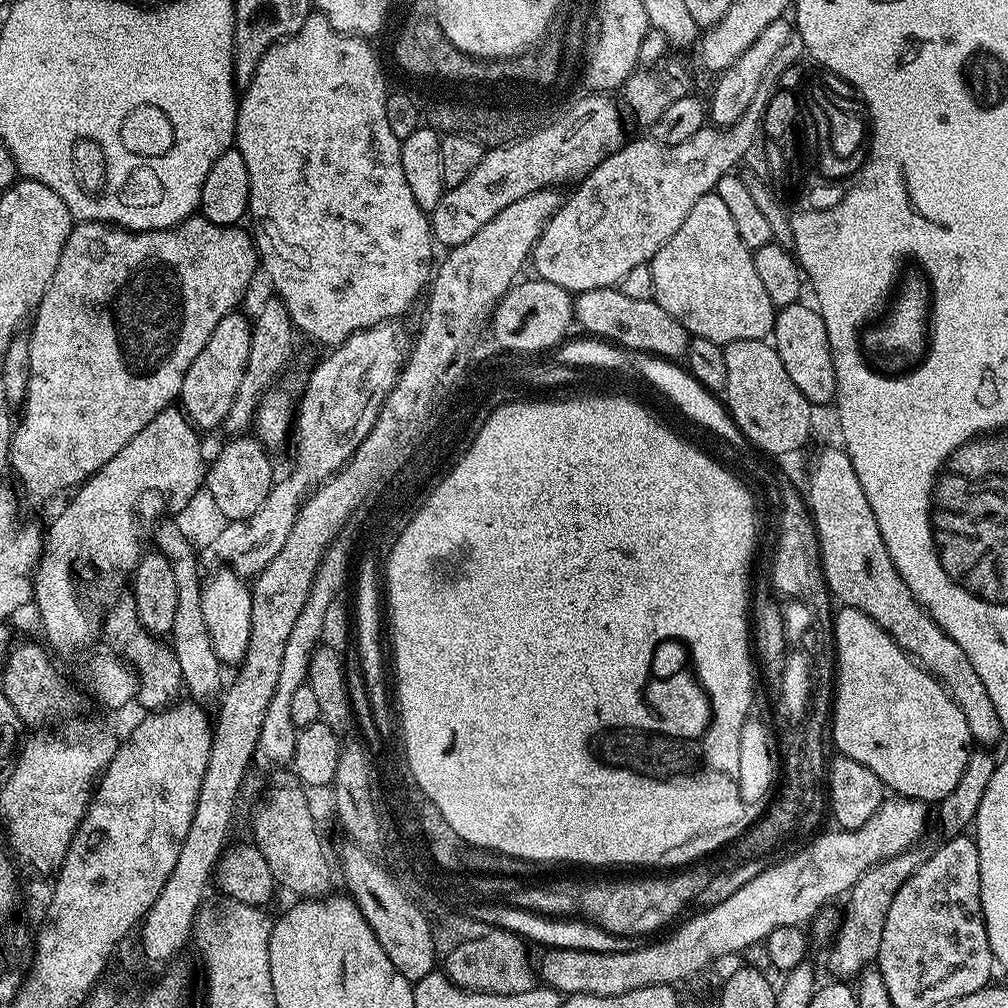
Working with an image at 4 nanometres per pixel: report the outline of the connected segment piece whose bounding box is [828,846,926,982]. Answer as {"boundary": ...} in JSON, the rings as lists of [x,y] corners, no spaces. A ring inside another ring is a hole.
{"boundary":[[[917,846],[894,858],[878,862],[873,868],[866,870],[866,874],[858,878],[852,891],[847,893],[848,905],[844,908],[844,916],[842,912],[838,935],[831,941],[832,953],[828,956],[828,968],[836,975],[833,977],[837,981],[851,981],[859,977],[869,966],[875,965],[876,955],[882,946],[882,929],[886,926],[886,914],[890,911],[890,902],[894,902],[894,894],[898,894],[898,890],[902,890],[907,880],[923,866],[926,852],[922,849],[923,847]]]}

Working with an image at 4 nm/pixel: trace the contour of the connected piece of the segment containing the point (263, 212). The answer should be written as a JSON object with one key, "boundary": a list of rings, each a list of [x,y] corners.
{"boundary":[[[309,14],[302,31],[275,44],[266,52],[262,62],[258,62],[258,70],[254,70],[254,78],[243,89],[236,109],[234,147],[242,154],[242,162],[246,162],[246,174],[250,174],[248,216],[256,219],[254,239],[263,275],[264,272],[268,275],[273,288],[271,291],[285,304],[295,327],[327,346],[343,344],[364,328],[374,328],[377,324],[387,324],[400,318],[419,296],[421,299],[434,275],[434,237],[430,216],[421,210],[418,202],[414,202],[414,194],[410,194],[410,186],[406,183],[406,174],[402,174],[401,141],[390,130],[386,116],[390,95],[390,88],[384,85],[386,72],[384,68],[380,69],[380,60],[368,44],[371,43],[367,39],[340,32],[325,16]]]}

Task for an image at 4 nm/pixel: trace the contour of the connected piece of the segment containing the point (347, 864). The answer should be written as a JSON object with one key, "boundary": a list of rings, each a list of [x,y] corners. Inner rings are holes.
{"boundary":[[[340,850],[338,858],[340,859],[338,872],[339,875],[340,872],[342,874],[347,895],[366,918],[382,950],[386,951],[386,956],[394,963],[394,968],[413,984],[424,978],[426,974],[435,971],[438,962],[438,956],[436,960],[438,945],[434,940],[427,913],[405,899],[402,894],[397,893],[396,888],[392,887],[392,882],[360,852]]]}

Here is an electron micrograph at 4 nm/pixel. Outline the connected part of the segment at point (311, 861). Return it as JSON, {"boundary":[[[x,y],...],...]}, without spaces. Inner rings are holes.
{"boundary":[[[280,784],[270,789],[268,797],[253,810],[250,840],[265,858],[270,874],[280,888],[293,892],[296,898],[324,898],[331,891],[334,870],[328,866],[328,856],[320,842],[316,820],[304,797],[305,789],[292,784]]]}

